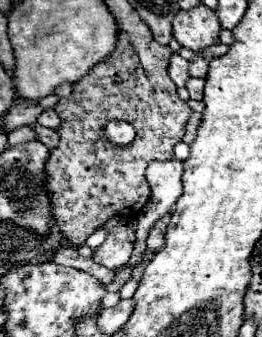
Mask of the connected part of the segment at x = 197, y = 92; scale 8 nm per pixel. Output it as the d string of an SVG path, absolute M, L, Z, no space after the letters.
M189 78L185 87L189 90L193 100L203 100L203 88L205 88L205 80L203 78Z

